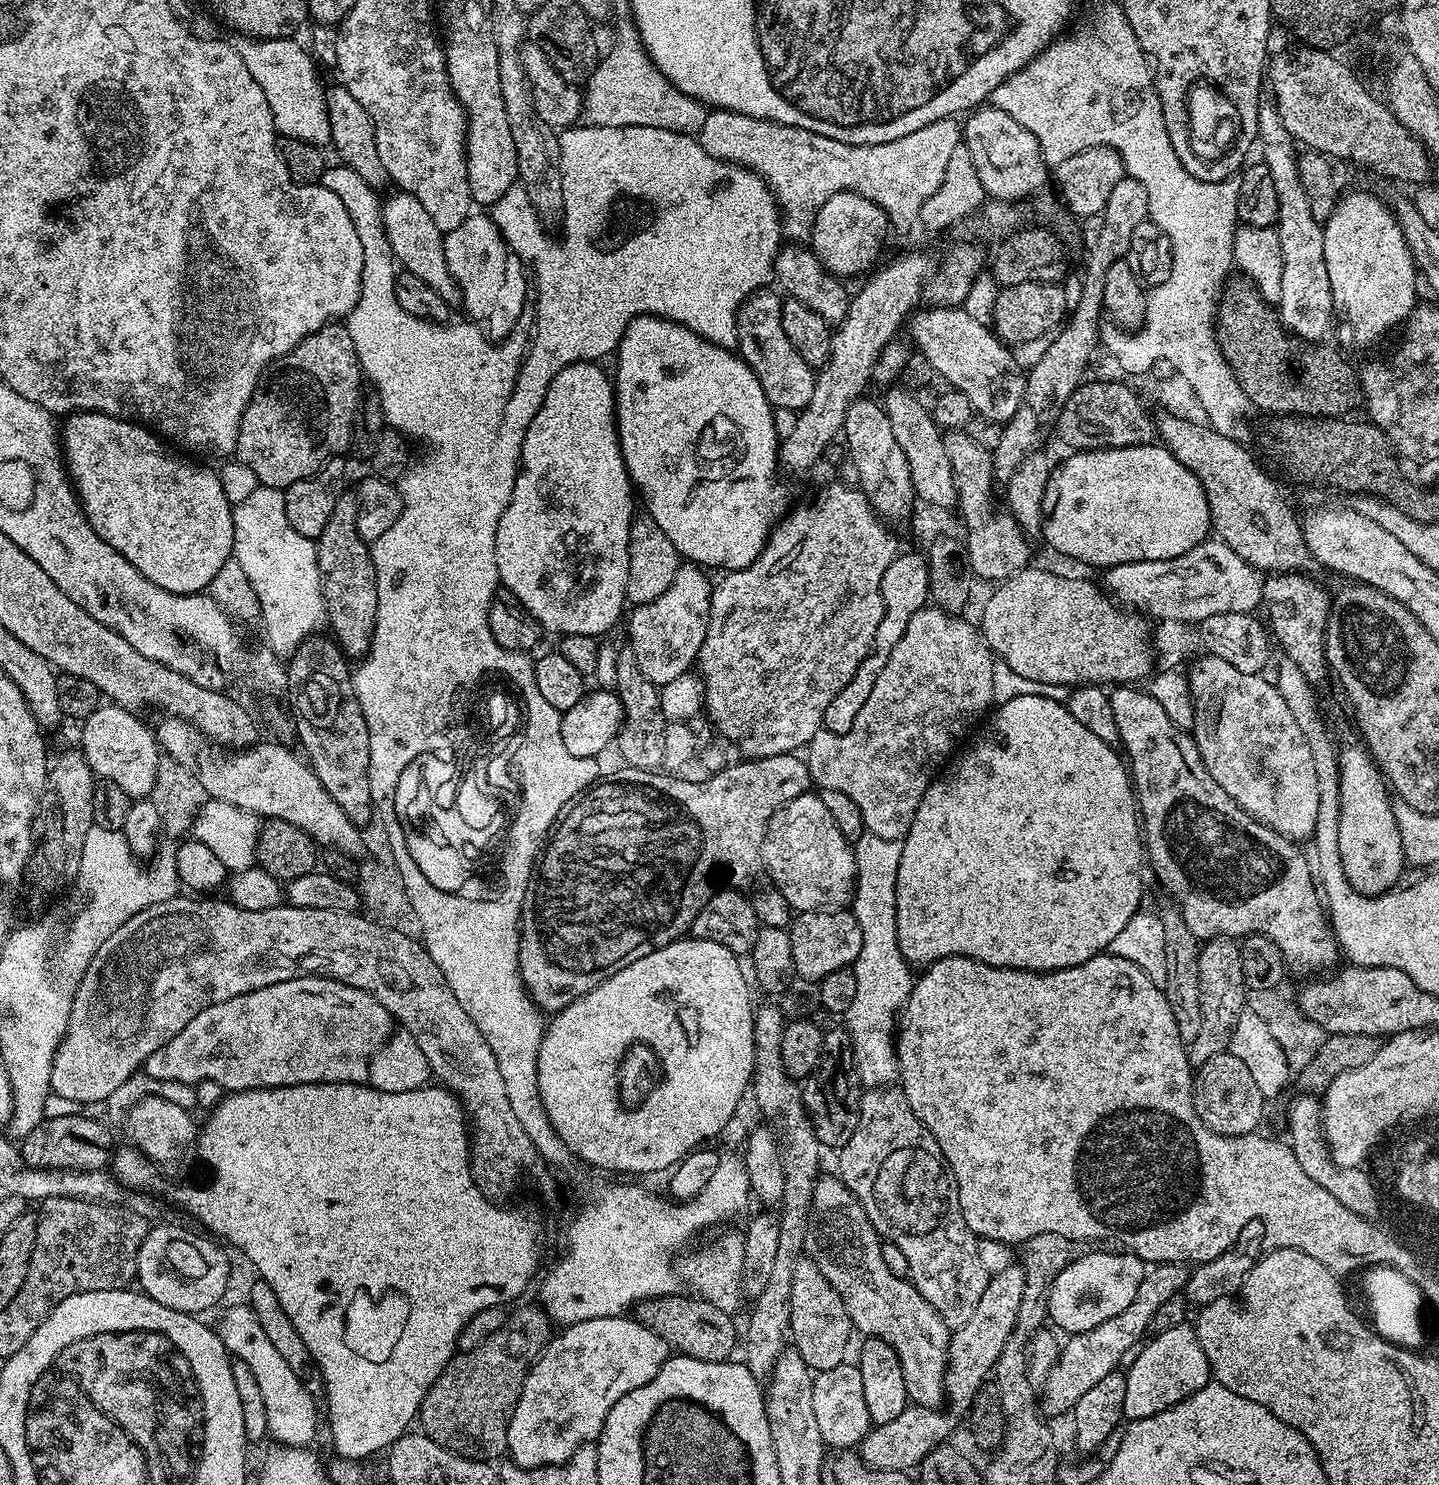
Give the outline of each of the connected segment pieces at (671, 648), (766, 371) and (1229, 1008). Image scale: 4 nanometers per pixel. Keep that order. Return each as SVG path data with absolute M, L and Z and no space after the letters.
M681 563L680 569L674 574L674 582L664 594L658 594L649 604L637 604L627 613L628 640L632 656L636 659L638 670L650 678L654 685L661 686L687 673L697 663L700 647L706 638L708 629L708 611L712 601L713 581L708 581L709 573L705 569L691 563Z
M769 290L753 292L736 312L736 348L740 359L744 360L758 378L768 403L773 409L805 408L814 394L816 372L813 365L807 364L794 350L790 338L782 330L781 297Z
M1209 938L1203 941L1200 954L1196 957L1198 974L1200 975L1200 1025L1198 1034L1187 1045L1188 1062L1199 1066L1214 1054L1225 1051L1228 1041L1232 1039L1232 1031L1241 1012L1245 1011L1244 991L1240 979L1245 974L1240 952L1225 944L1221 938Z

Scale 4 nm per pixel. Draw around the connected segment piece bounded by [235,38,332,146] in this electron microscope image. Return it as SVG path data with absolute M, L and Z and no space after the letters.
M244 38L239 42L241 44L237 43L235 50L246 64L246 70L250 70L250 74L254 76L254 82L262 86L262 94L266 94L266 102L270 102L270 114L277 133L284 138L302 134L303 139L310 144L331 145L326 88L325 85L320 85L320 76L316 73L317 61L305 49L304 53L292 38Z

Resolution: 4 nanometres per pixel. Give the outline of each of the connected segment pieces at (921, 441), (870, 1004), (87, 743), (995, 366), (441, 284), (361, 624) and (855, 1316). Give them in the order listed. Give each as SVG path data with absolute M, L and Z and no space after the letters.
M892 386L882 397L884 413L890 420L890 431L894 434L894 442L906 454L906 462L910 466L912 489L917 497L929 505L952 510L957 507L956 487L952 481L950 458L946 458L946 448L942 439L942 430L932 420L932 413L927 403L919 400L915 391L903 386Z
M864 830L854 840L856 854L856 886L850 901L850 911L862 930L862 948L856 958L856 993L846 1014L846 1027L852 1039L856 1073L865 1089L888 1086L897 1079L894 1029L898 1013L908 1000L914 983L914 972L898 946L896 925L896 875L902 858L899 840L878 838Z
M108 702L90 718L82 722L84 728L80 732L79 751L84 754L84 761L92 768L99 779L114 782L114 786L122 786L130 798L151 797L158 774L158 764L162 757L160 745L151 727L147 728L139 720L135 711L118 708Z
M928 306L923 310L925 312L917 311L910 320L912 340L916 343L914 345L915 351L924 355L926 362L930 362L933 373L939 379L941 376L948 383L945 385L949 389L961 392L968 399L968 407L975 415L984 416L987 420L1003 425L1017 412L1025 394L1026 376L1023 369L1020 369L1014 360L1011 347L1003 343L987 323L976 321L971 317L963 306L959 308Z
M399 190L393 193L389 200L383 201L380 209L393 257L402 265L403 271L422 278L422 282L426 282L426 286L437 292L448 305L459 305L460 287L456 285L455 278L450 274L450 266L446 266L444 233L438 230L438 226L434 226L434 220L430 218L430 214L426 214L418 198Z
M341 494L330 514L330 522L326 522L326 530L322 530L316 541L316 565L322 577L320 588L324 592L326 624L336 635L339 651L348 658L359 657L367 649L372 639L372 627L376 625L378 604L372 550L369 541L358 534L357 520L355 495Z
M821 1175L816 1181L816 1189L812 1192L812 1211L808 1213L808 1229L804 1243L807 1259L813 1260L818 1270L826 1274L826 1282L830 1282L834 1290L838 1290L855 1331L864 1332L865 1337L873 1336L886 1342L886 1346L890 1346L894 1354L898 1354L909 1401L922 1408L934 1408L945 1399L944 1373L948 1371L950 1326L941 1318L938 1310L934 1310L934 1306L930 1306L930 1302L922 1298L922 1294L918 1294L911 1280L886 1266L886 1258L882 1258L881 1243L880 1233L872 1225L866 1210L860 1205L860 1200L849 1190L847 1184L839 1175Z

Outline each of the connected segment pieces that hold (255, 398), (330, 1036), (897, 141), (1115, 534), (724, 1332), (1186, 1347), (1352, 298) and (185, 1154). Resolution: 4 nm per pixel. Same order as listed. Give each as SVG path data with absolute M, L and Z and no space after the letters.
M333 322L322 326L314 334L310 334L302 342L298 342L298 346L294 346L294 350L290 350L285 356L278 357L272 361L267 368L262 370L262 374L256 383L254 394L250 398L250 402L246 406L246 410L242 414L242 422L238 426L238 442L236 443L235 459L241 460L246 466L250 466L250 470L254 470L257 485L266 488L289 488L294 482L298 482L307 476L313 476L328 460L339 457L340 451L347 449L352 442L352 423L354 422L354 414L356 406L360 402L362 395L362 373L360 371L360 363L358 362L358 354L354 350L354 342L350 338L347 327L343 323Z
M299 976L206 1006L206 1010L194 1014L166 1046L158 1046L142 1068L145 1073L148 1071L152 1082L165 1080L195 1086L209 1080L218 1082L218 1086L228 1092L299 1084L362 1084L368 1079L372 1055L388 1041L393 1031L392 1015L366 990L329 980L327 976Z
M718 108L709 111L706 122L702 122L698 139L706 154L756 172L776 199L782 217L783 235L792 239L789 241L804 242L811 237L814 218L822 202L826 202L826 198L834 198L834 194L839 192L857 192L862 194L862 198L870 198L870 202L877 204L888 215L888 223L893 229L915 225L920 219L922 202L926 202L926 198L930 198L930 194L942 186L942 174L946 174L950 154L961 147L962 128L956 122L952 118L930 122L922 126L922 130L914 130L914 134L906 134L906 138L894 138L894 142L847 144L822 134L814 134L810 130L775 124L773 120L755 120L746 114Z
M1159 443L1076 450L1053 467L1041 502L1042 537L1060 556L1107 570L1126 562L1178 558L1209 539L1212 515L1206 494L1186 466Z
M695 1294L680 1295L655 1296L653 1300L642 1301L634 1309L635 1319L661 1336L668 1343L669 1349L675 1350L679 1355L698 1358L702 1362L731 1361L732 1351L738 1348L738 1324L736 1328L732 1321L735 1319Z
M1185 1322L1153 1335L1139 1352L1125 1373L1127 1380L1123 1414L1127 1421L1153 1417L1210 1382L1209 1360L1191 1323Z
M1352 192L1341 195L1336 203L1334 214L1323 221L1324 230L1324 261L1326 274L1330 278L1332 291L1332 310L1337 321L1344 325L1335 329L1340 339L1339 347L1368 348L1379 336L1387 334L1391 328L1399 329L1412 314L1417 303L1416 280L1418 284L1418 269L1412 261L1410 250L1406 246L1406 238L1393 209L1387 208L1376 196L1367 196L1364 192Z
M155 1094L141 1095L140 1101L131 1106L127 1112L126 1127L132 1135L131 1143L144 1153L147 1160L152 1161L161 1173L169 1172L176 1176L191 1161L196 1147L198 1124L192 1121L193 1113L182 1106L174 1106L174 1102L166 1102L166 1098Z

